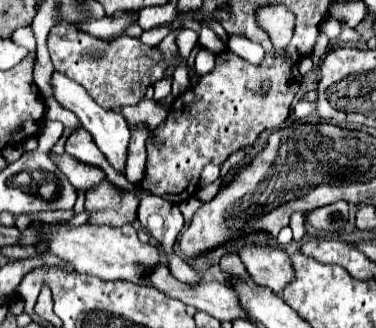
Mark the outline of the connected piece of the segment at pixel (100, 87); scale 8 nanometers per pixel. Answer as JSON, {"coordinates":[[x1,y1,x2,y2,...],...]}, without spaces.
{"coordinates":[[59,23,49,31,47,41,55,71,61,71,69,79,81,83,91,95,91,99,95,99,95,103,105,109,137,105,143,99,147,85,163,79,167,67,157,47,147,47,137,37,129,35,105,41,77,27]]}

